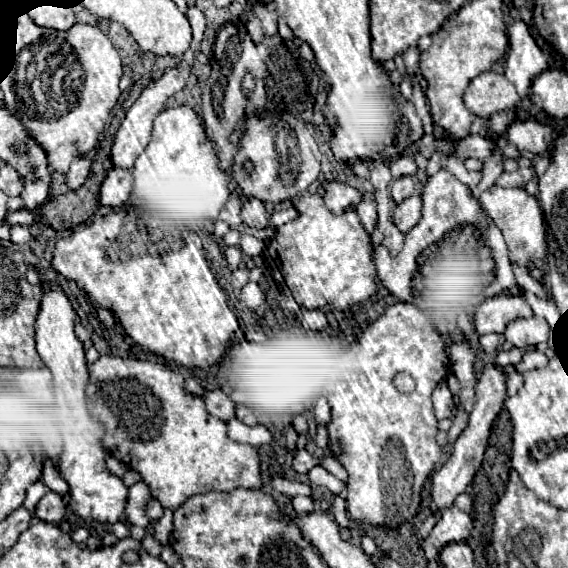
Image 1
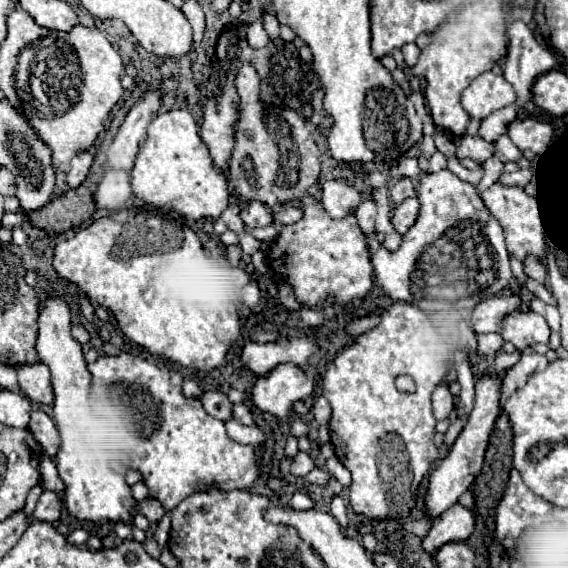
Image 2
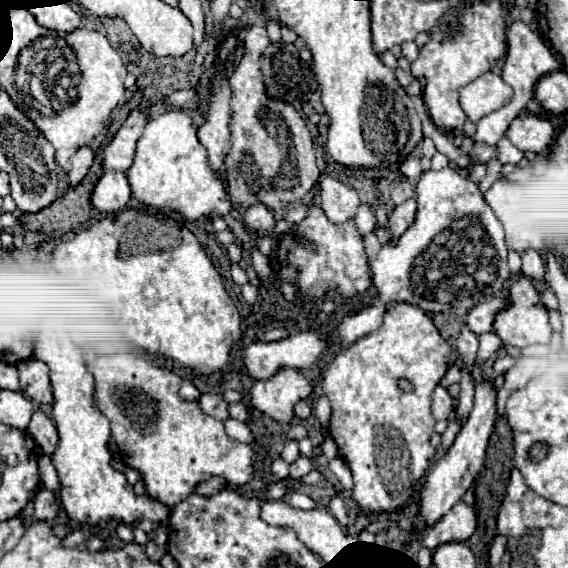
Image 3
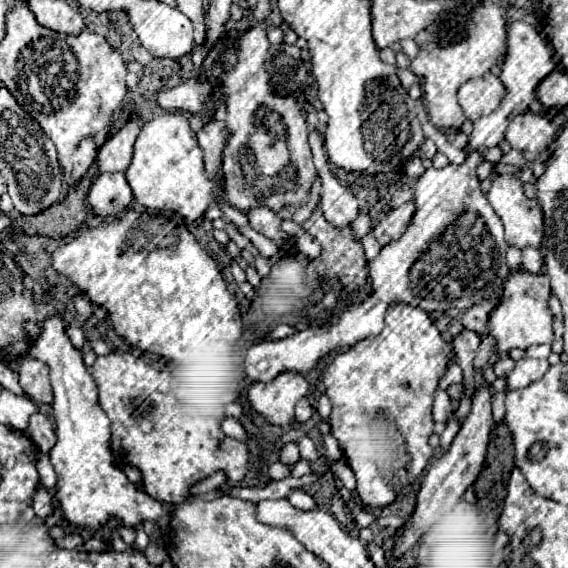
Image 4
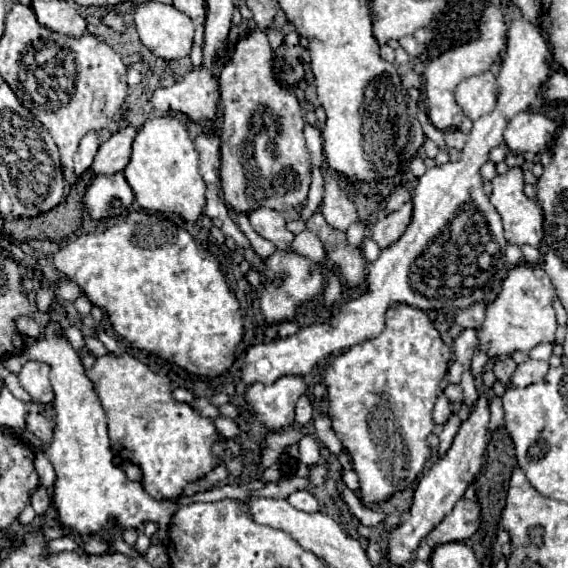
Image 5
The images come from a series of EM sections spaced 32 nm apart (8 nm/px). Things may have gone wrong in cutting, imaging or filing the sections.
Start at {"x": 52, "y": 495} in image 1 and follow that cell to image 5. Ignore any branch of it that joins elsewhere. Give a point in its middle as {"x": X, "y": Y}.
{"x": 41, "y": 500}

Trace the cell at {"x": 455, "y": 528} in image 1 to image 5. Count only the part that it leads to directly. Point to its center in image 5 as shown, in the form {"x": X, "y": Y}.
{"x": 461, "y": 524}

